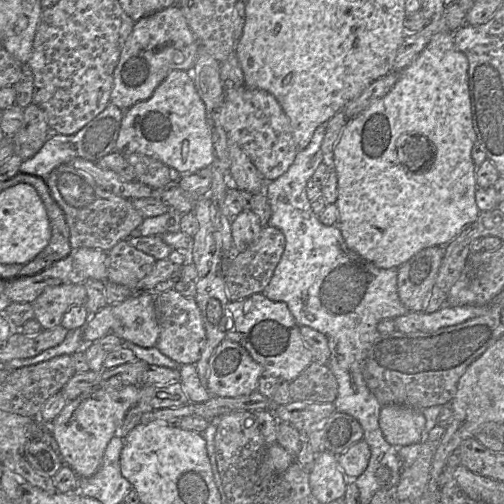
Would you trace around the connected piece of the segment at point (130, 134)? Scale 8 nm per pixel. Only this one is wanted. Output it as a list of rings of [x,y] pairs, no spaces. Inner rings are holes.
[[[171,71],[150,98],[125,111],[115,151],[156,158],[183,175],[197,172],[214,163],[216,155],[206,106],[187,71]]]

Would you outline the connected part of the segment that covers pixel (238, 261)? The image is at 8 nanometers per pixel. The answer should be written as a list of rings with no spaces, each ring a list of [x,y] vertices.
[[[264,226],[246,250],[224,259],[223,276],[230,301],[238,301],[253,294],[264,292],[281,260],[285,244],[285,235],[280,229]]]

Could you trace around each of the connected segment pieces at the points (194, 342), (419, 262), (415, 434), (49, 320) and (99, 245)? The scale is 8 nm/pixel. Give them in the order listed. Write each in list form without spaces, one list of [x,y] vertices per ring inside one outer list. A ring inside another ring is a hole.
[[[170,289],[155,296],[155,308],[160,327],[156,347],[181,365],[196,364],[205,349],[207,334],[195,298],[186,297],[175,289]]]
[[[442,246],[425,248],[398,268],[397,290],[410,312],[423,312],[444,257]]]
[[[389,404],[382,407],[379,425],[386,441],[396,448],[421,442],[426,419],[421,410]]]
[[[84,283],[61,284],[46,288],[34,301],[34,319],[43,329],[60,325],[65,312],[73,305],[85,305],[87,292]]]
[[[72,163],[57,166],[45,179],[52,198],[62,209],[70,231],[70,243],[73,249],[86,247],[109,252],[118,242],[127,240],[132,232],[145,219],[133,206],[132,201],[118,196],[99,186],[93,177],[79,169]]]

